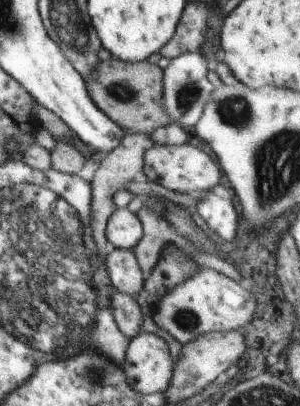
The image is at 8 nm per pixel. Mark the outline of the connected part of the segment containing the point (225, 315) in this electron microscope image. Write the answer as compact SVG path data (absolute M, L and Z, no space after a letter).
M199 267L189 279L160 299L153 321L185 345L200 335L243 330L256 313L255 308L253 292L216 270Z

